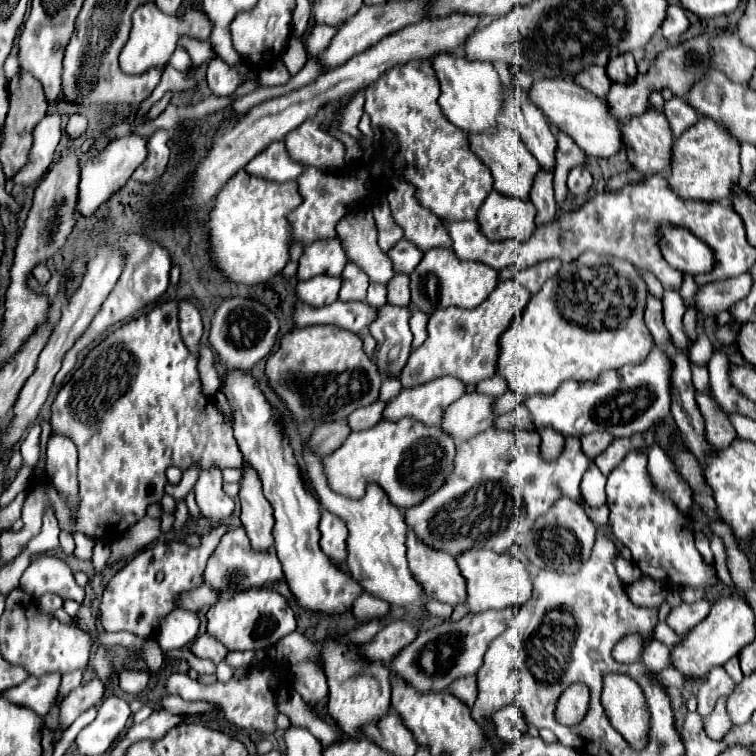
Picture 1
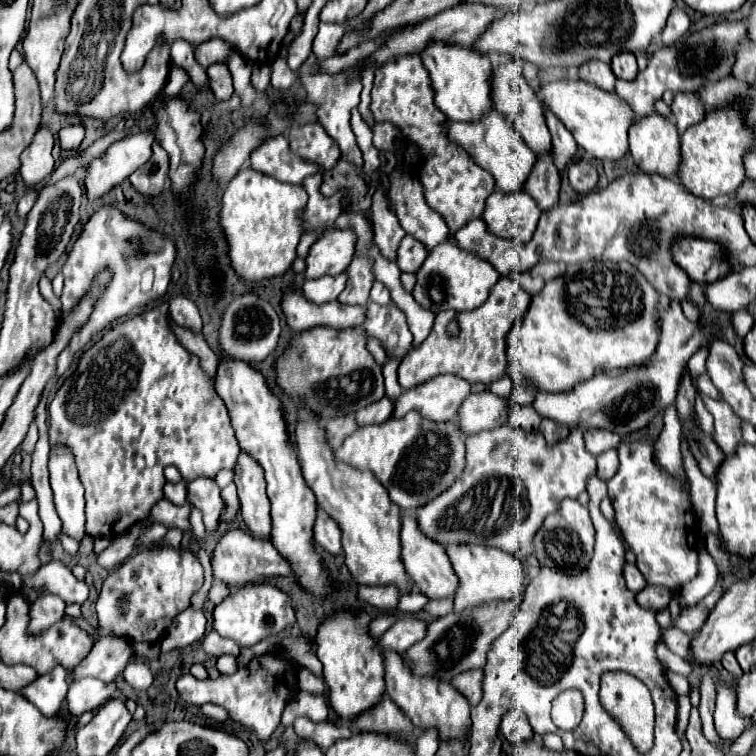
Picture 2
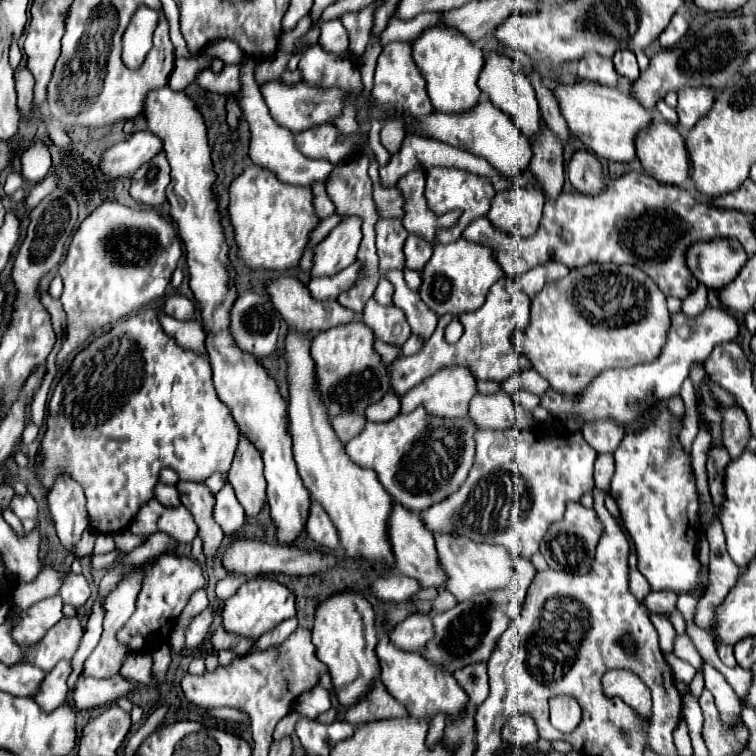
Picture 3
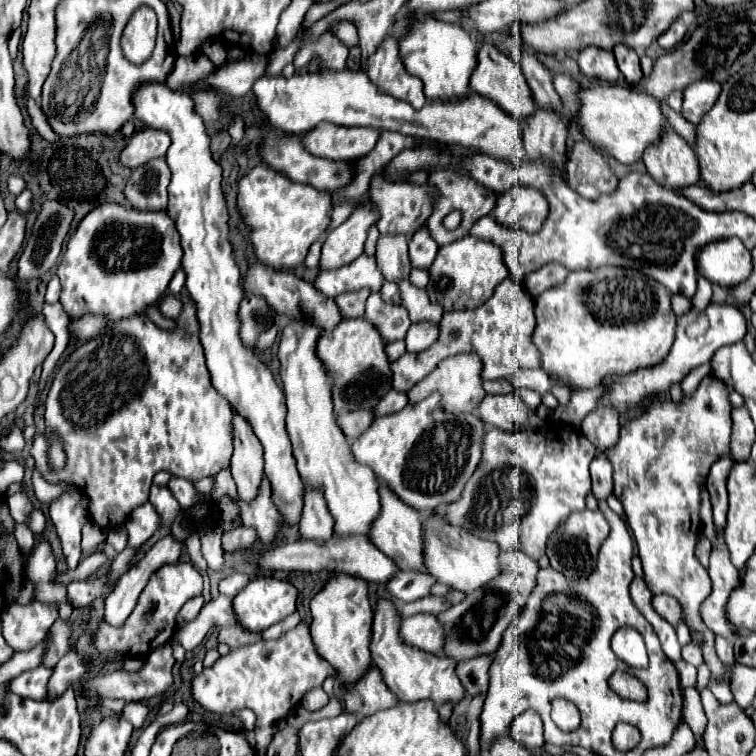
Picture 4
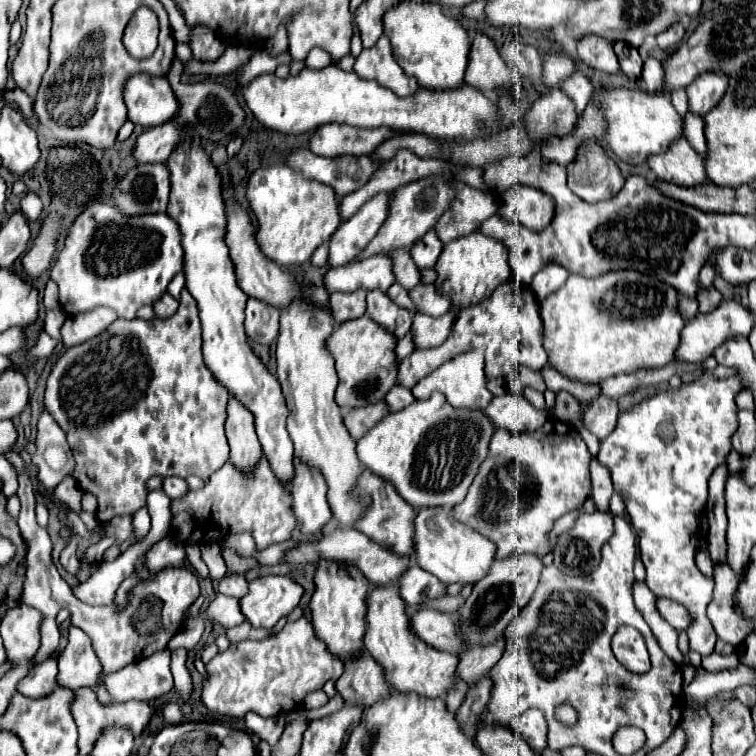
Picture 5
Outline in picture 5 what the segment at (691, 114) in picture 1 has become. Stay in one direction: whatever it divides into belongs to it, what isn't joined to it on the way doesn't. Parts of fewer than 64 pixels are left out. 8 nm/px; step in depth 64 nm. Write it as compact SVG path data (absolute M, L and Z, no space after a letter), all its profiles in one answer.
M724 72L700 74L700 78L696 78L686 88L690 112L704 116L708 110L712 110L720 102L720 98L724 96L724 92L728 88L728 80L730 80L730 76Z

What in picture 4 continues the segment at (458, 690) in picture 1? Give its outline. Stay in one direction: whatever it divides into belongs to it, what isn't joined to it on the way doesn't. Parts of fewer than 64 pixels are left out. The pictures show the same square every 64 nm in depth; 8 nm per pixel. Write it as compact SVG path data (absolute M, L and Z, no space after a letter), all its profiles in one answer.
M484 654L484 656L458 662L456 674L468 694L474 696L488 690L488 668L492 660L494 660L494 654Z

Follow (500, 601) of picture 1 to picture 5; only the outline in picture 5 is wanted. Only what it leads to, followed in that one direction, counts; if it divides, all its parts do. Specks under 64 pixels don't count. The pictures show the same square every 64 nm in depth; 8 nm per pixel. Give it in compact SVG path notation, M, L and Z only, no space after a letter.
M418 508L414 518L414 556L420 568L440 578L444 584L468 582L474 584L484 574L488 574L494 562L496 546L492 540L482 536L478 530L458 522L452 514L452 508Z

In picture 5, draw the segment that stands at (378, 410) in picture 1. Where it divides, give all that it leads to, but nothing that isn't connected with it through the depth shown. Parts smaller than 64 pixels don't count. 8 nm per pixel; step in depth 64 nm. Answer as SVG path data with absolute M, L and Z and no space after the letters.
M396 384L396 386L388 392L388 398L386 398L388 406L392 406L394 412L398 412L398 410L410 406L414 400L416 400L416 398L414 398L412 390L406 388L406 386L400 386L400 384Z

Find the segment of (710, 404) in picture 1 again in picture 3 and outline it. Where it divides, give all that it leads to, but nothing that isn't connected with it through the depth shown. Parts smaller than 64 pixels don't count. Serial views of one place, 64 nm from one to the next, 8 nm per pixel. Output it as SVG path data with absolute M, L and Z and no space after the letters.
M740 406L724 408L724 420L726 420L724 448L728 450L728 454L734 460L748 448L748 440L752 438L752 430L750 430L748 416L744 414L744 410Z

